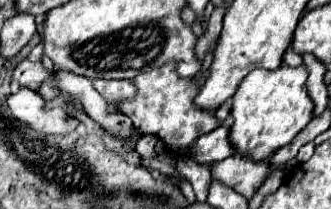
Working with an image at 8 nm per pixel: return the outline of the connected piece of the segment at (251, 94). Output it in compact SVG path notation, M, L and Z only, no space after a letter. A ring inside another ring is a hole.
M280 66L276 70L250 72L238 92L232 96L234 124L230 130L230 142L240 156L252 160L264 160L278 148L286 146L314 116L314 102L306 90L308 70L306 66Z

